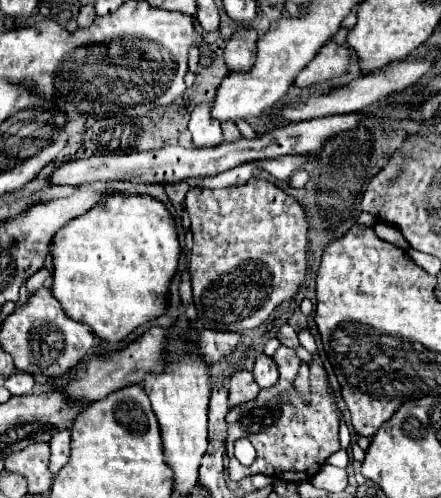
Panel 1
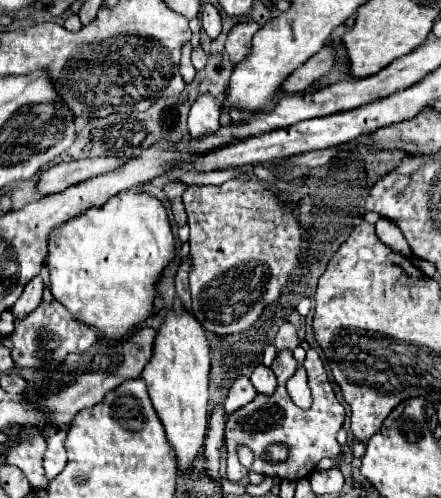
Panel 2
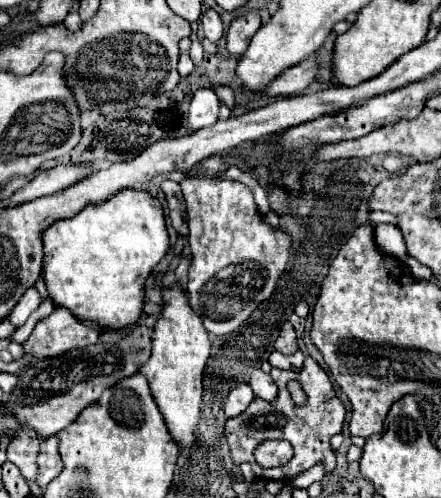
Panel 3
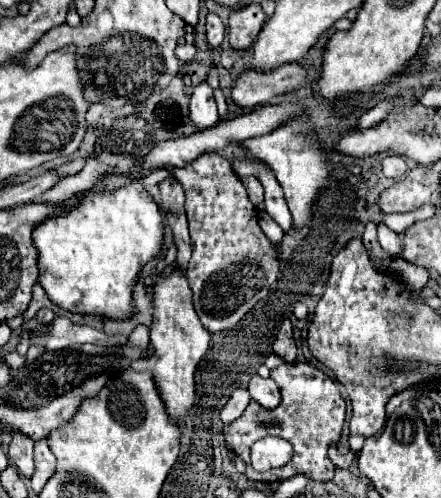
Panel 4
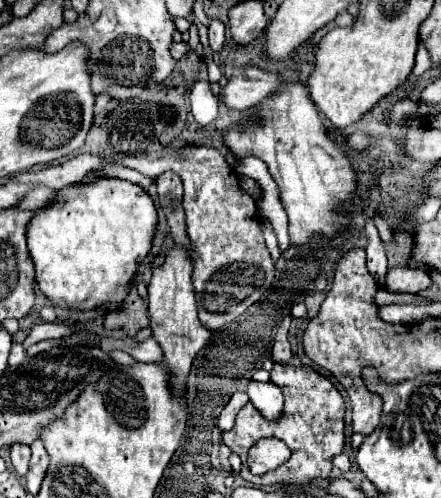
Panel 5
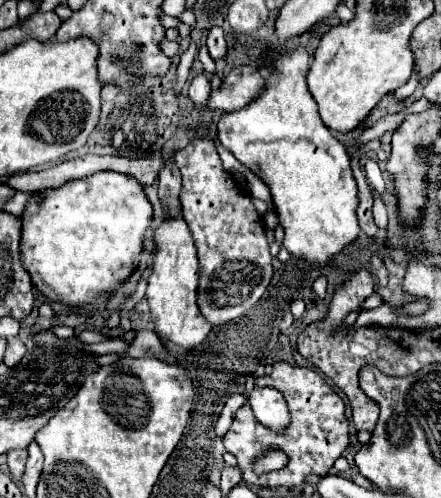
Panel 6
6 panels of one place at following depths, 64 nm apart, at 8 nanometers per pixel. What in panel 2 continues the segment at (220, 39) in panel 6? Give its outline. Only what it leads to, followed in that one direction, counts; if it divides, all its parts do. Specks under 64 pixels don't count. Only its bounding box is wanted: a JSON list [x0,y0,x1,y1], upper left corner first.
[200,2,222,40]

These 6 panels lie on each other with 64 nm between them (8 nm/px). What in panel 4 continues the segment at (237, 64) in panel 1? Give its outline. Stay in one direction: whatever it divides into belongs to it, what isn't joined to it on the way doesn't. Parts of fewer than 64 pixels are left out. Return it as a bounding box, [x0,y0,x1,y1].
[228,4,266,50]

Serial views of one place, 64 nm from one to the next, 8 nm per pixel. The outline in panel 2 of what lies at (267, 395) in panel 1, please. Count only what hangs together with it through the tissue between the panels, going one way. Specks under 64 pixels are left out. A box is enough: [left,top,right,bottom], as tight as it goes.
[224,350,346,482]

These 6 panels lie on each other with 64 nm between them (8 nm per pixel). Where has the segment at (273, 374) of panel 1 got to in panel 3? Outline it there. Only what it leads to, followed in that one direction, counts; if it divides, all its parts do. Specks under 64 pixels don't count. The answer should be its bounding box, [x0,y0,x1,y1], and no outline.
[248,368,278,402]

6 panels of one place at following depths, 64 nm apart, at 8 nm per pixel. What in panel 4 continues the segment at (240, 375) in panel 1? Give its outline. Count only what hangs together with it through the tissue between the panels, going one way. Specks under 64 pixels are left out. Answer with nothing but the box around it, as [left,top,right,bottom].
[220,388,250,424]

